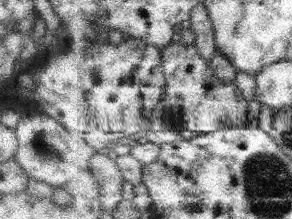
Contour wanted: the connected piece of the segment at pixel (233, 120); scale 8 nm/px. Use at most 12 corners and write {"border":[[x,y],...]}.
{"border":[[195,44],[163,48],[166,97],[147,141],[247,120],[249,101]]}

